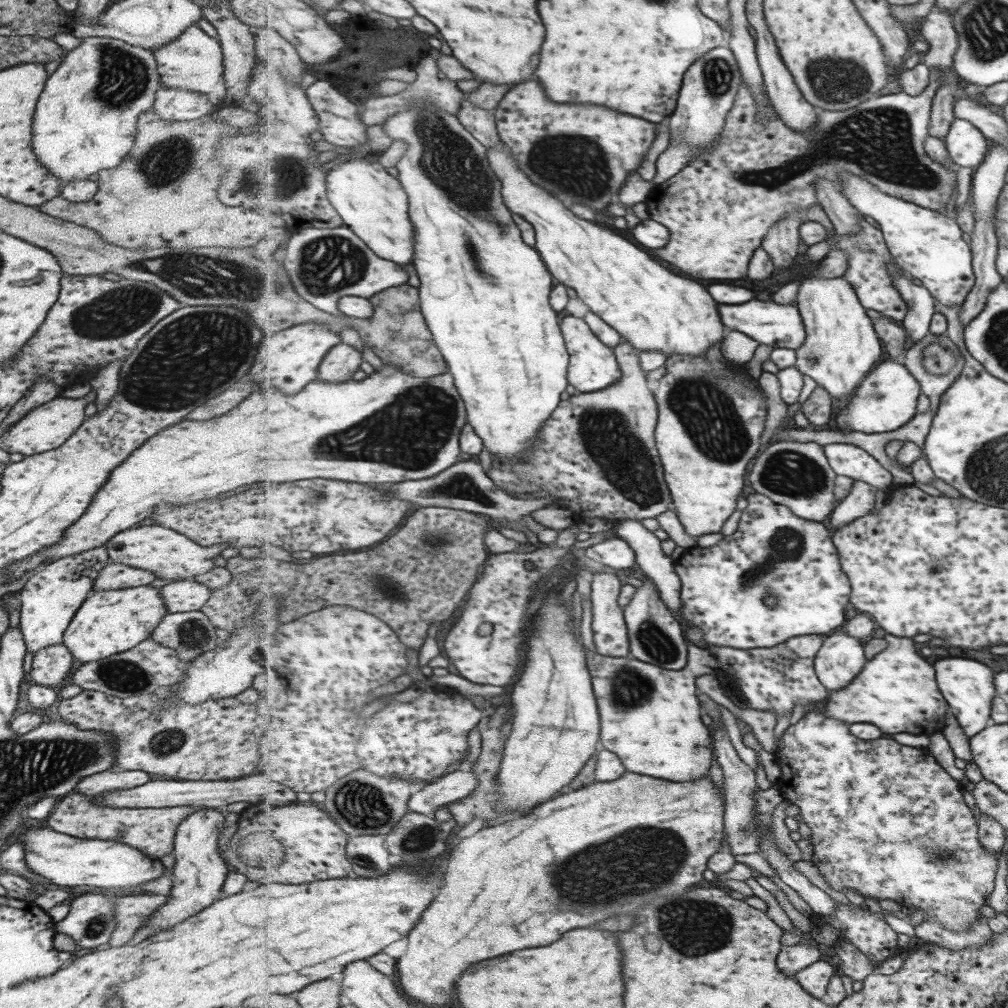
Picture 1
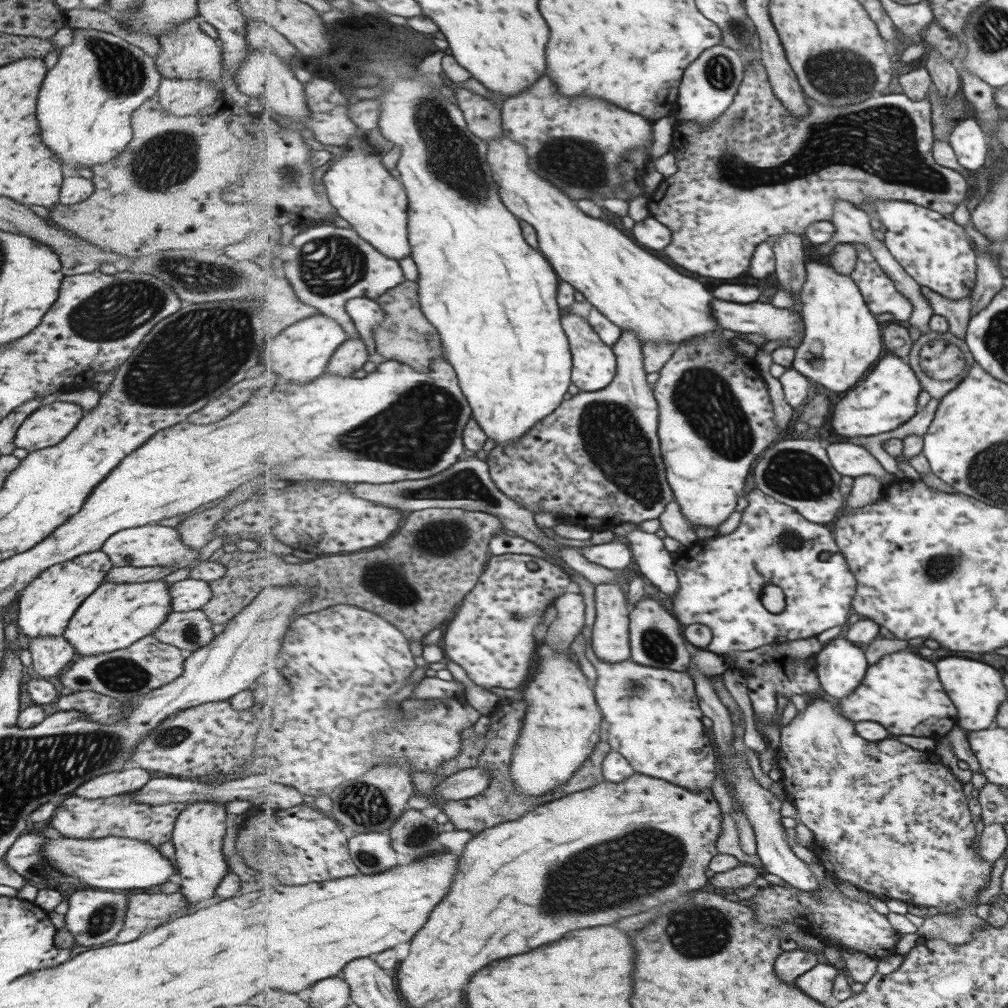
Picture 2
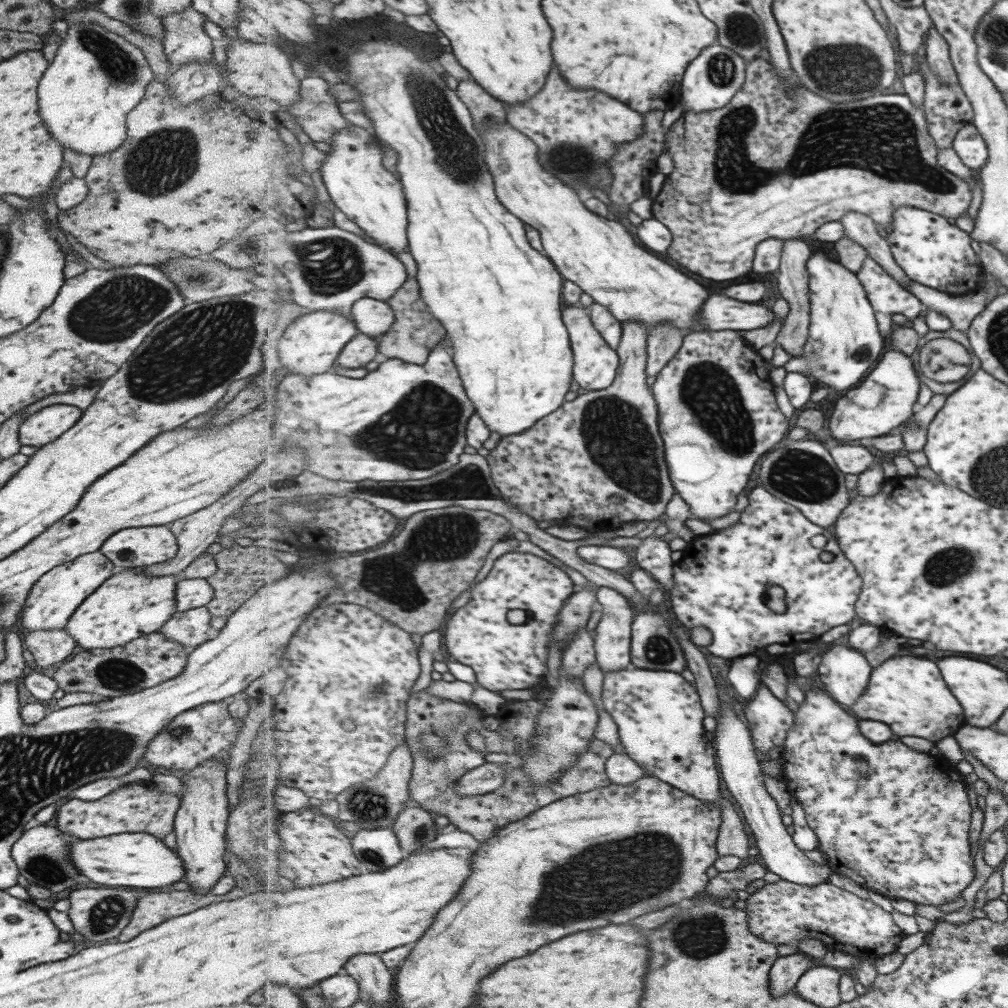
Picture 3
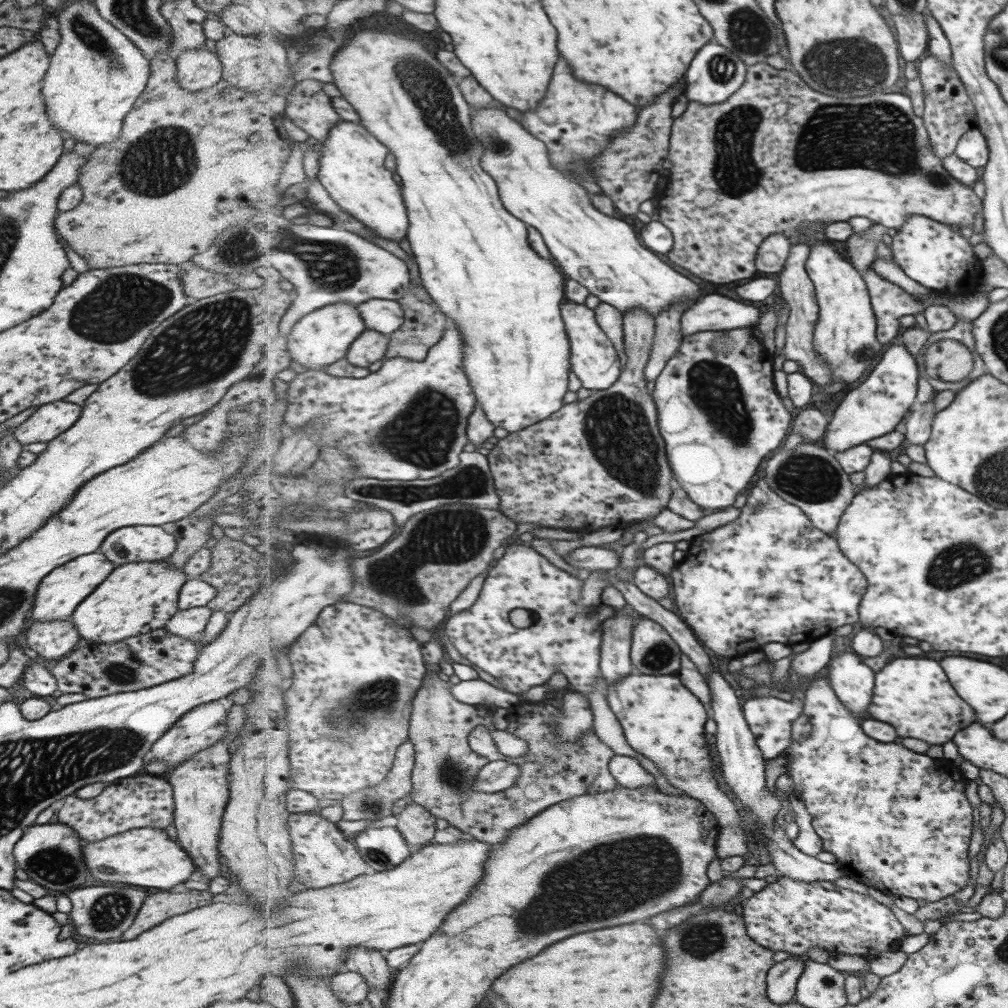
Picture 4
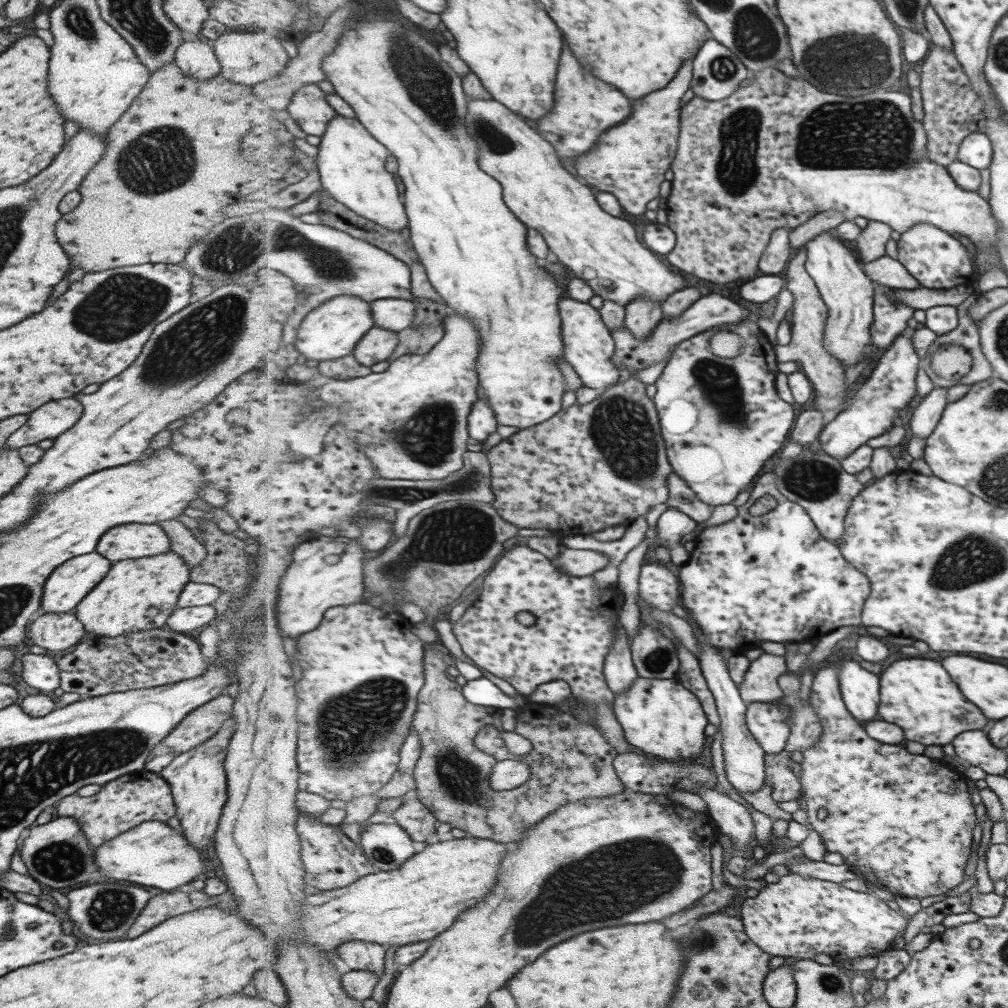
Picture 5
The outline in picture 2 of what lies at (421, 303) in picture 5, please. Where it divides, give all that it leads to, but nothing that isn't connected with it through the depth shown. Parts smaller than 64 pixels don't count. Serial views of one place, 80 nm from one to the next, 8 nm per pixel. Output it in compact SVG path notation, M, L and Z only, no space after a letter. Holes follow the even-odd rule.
M405 280L398 287L387 290L386 294L374 299L385 310L387 318L373 328L375 332L375 352L386 358L409 364L415 372L429 372L435 359L445 357L442 336L439 329L427 318L420 304L419 286L417 282Z

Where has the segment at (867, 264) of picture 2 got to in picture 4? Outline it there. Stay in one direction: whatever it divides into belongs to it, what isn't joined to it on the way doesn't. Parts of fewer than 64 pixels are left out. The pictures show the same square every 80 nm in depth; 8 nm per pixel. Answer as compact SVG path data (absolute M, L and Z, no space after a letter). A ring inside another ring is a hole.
M873 266L863 274L863 278L870 286L872 304L878 317L878 339L881 344L889 344L891 340L899 338L903 316L915 317L926 311L924 302L898 284L883 278Z

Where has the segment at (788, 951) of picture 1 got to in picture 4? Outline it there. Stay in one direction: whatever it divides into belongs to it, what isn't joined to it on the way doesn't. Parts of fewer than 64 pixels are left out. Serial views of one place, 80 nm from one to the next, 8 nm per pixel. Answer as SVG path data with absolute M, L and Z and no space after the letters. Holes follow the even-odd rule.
M793 956L777 962L767 977L767 993L775 1004L787 1004L796 999L799 977L805 968L804 958Z

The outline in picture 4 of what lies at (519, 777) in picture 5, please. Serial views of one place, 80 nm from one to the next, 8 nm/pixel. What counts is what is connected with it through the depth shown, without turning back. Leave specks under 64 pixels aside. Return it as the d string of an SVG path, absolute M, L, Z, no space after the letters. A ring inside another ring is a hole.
M508 760L491 761L475 777L471 789L488 793L501 792L513 787L521 775L522 768L517 763Z

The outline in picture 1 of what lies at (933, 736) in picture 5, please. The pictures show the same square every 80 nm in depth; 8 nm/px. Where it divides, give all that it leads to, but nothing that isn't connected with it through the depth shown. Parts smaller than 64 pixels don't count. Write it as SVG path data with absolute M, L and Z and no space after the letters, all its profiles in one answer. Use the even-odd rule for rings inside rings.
M887 633L883 634L883 639L889 643L887 650L877 654L871 662L867 661L867 668L855 678L855 682L847 688L830 693L824 709L827 716L835 716L837 720L849 724L871 722L887 734L909 732L929 737L936 731L941 732L950 710L946 700L941 698L938 684L935 684L931 664L927 664L927 660L917 652L913 640Z

